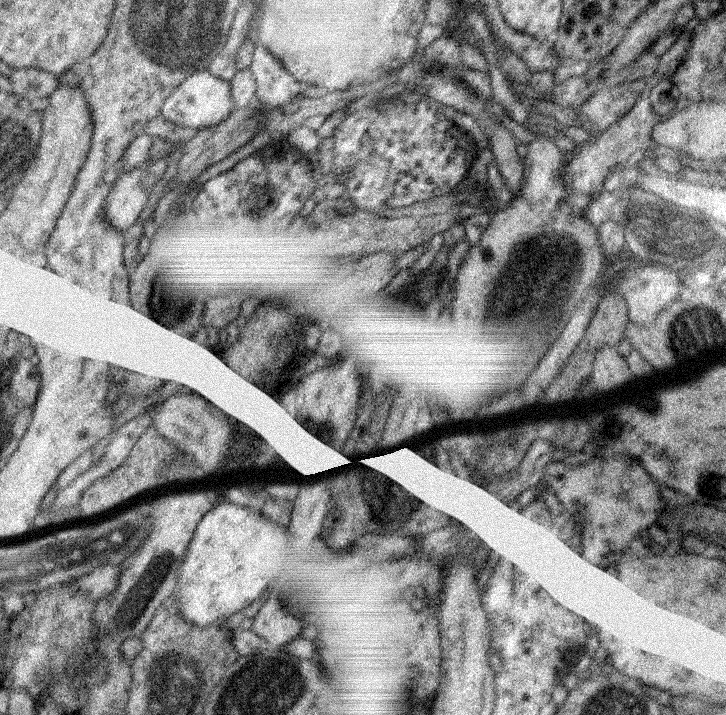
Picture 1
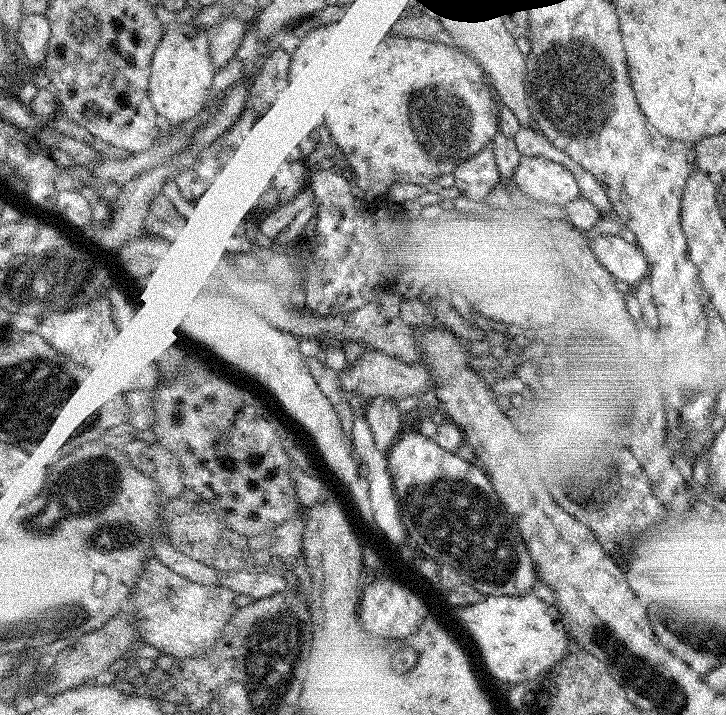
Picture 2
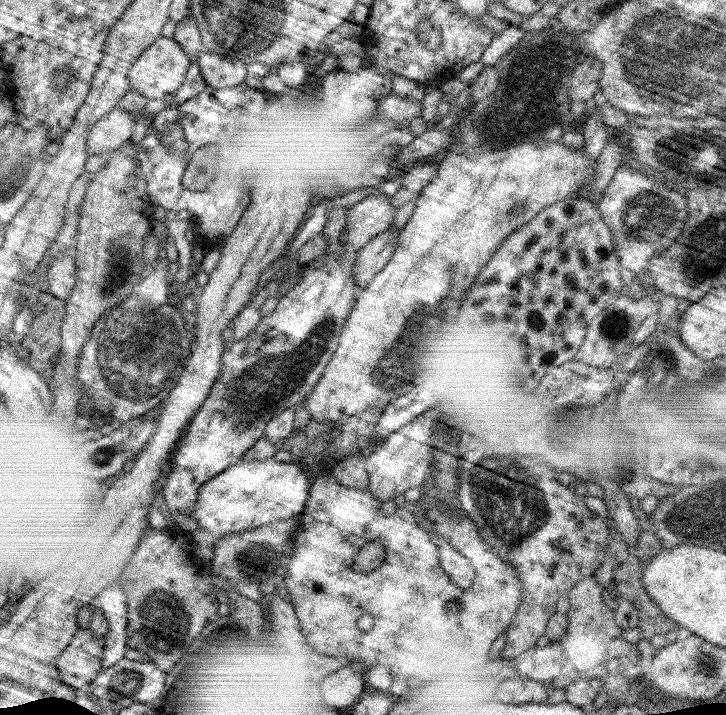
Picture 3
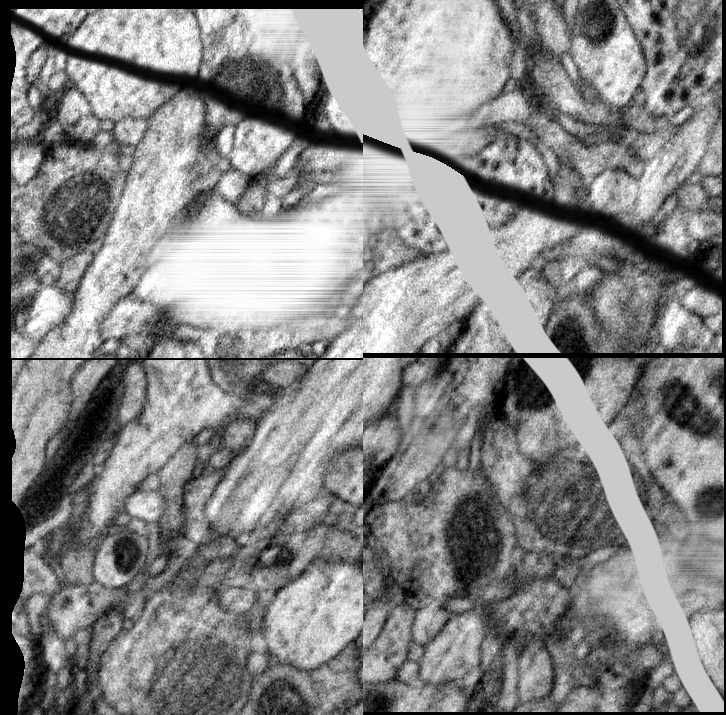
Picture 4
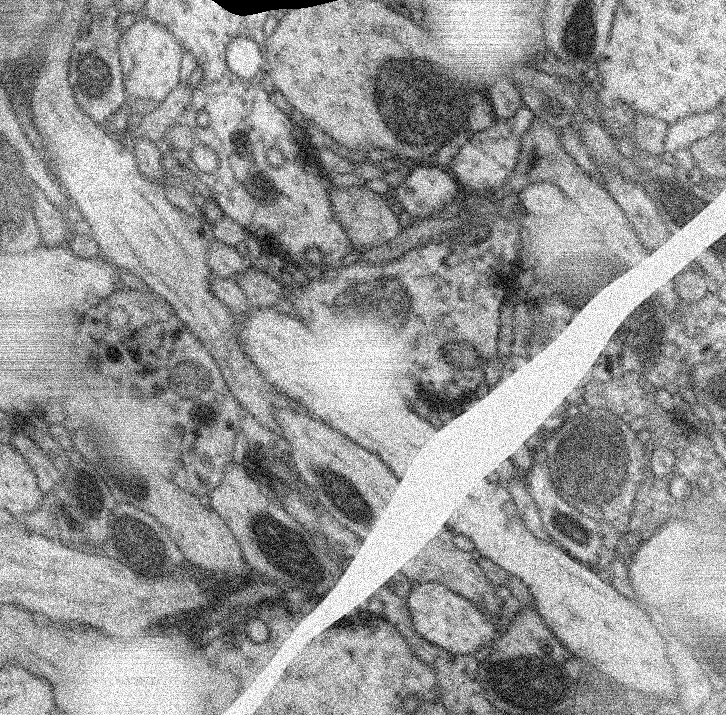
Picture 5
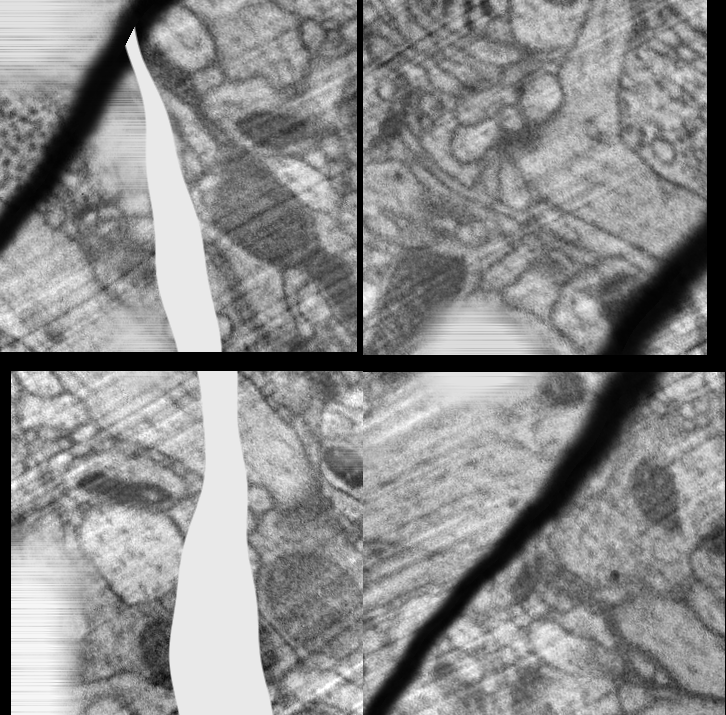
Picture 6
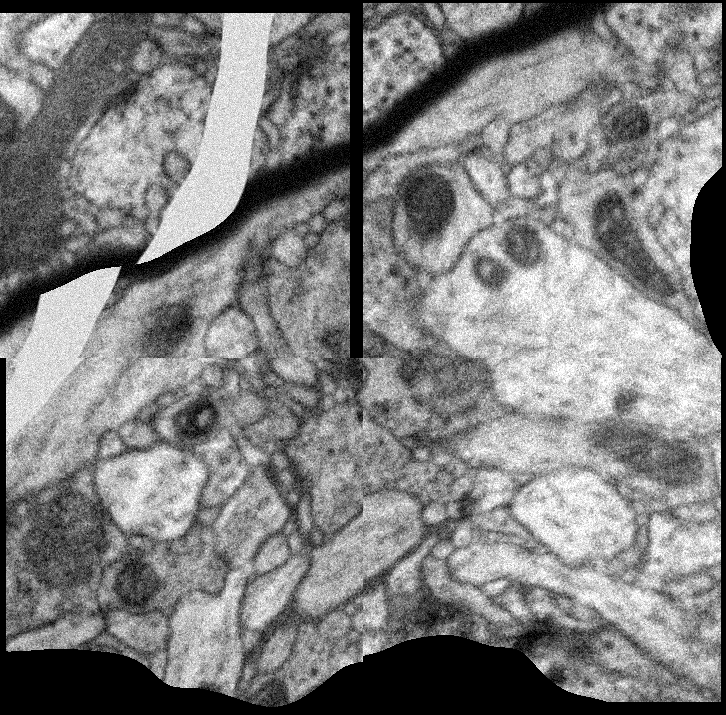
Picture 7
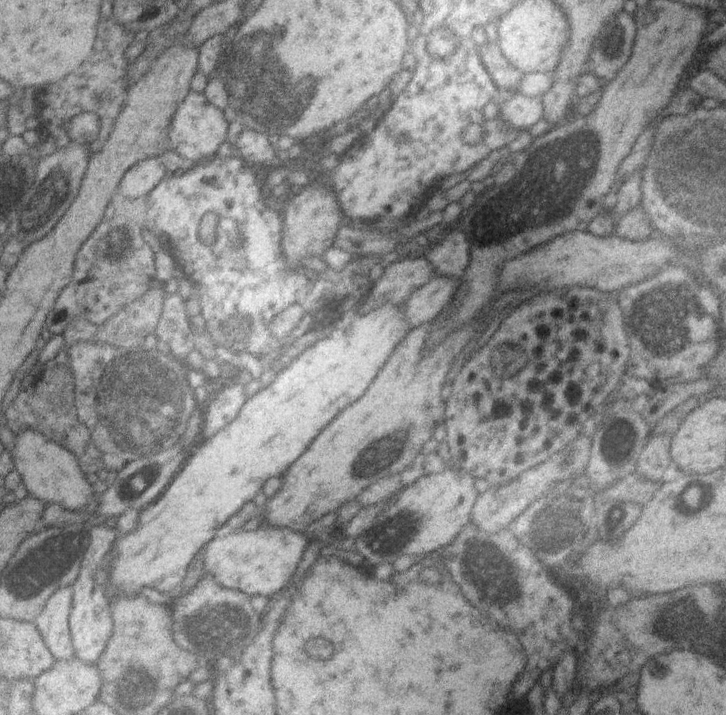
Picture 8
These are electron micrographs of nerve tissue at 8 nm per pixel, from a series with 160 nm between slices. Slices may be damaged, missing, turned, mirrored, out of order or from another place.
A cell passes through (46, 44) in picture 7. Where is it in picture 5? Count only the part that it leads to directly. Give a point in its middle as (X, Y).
(485, 162)

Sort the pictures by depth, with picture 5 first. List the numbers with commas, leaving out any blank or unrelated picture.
5, 8, 3, 2, 1, 4, 6, 7

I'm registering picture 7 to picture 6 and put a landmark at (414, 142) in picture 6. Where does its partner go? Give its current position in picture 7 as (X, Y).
(575, 40)

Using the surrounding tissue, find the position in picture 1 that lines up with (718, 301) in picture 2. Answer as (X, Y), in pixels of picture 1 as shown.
(57, 222)

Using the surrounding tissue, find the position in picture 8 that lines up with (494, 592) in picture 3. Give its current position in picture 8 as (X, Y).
(469, 678)

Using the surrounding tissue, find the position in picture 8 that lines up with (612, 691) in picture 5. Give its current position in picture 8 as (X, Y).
(126, 623)

